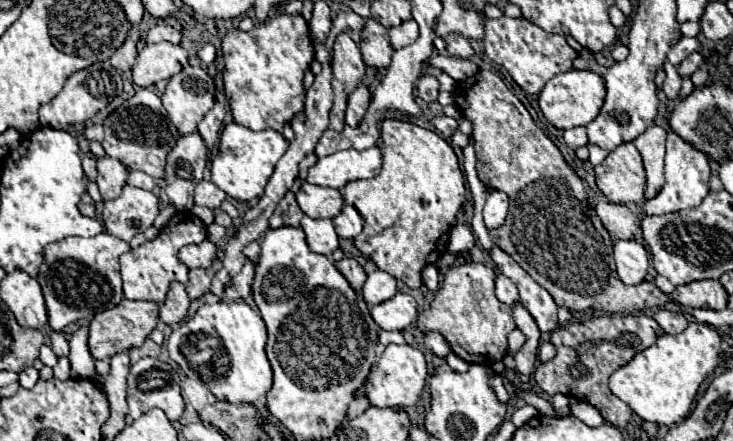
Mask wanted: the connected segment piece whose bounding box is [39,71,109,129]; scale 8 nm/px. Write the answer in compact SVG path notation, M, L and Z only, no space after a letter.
M89 71L73 73L61 93L39 107L39 121L43 127L65 129L71 123L91 119L99 109L107 107L107 97L95 97L87 89Z

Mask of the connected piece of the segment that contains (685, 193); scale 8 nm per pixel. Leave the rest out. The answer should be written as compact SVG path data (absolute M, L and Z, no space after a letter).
M677 133L667 135L667 155L665 155L665 185L661 191L653 197L647 199L641 209L645 215L663 215L663 213L675 213L681 209L691 209L695 205L701 205L705 195L709 193L709 159L695 149L691 143L683 141Z

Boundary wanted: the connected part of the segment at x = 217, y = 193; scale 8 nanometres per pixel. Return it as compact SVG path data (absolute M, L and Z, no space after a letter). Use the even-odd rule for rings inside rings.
M201 181L195 187L195 203L197 205L217 209L225 199L227 199L227 195L213 181Z

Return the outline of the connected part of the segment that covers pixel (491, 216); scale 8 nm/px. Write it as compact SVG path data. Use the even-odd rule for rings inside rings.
M491 191L483 207L483 219L487 229L497 229L503 225L509 211L509 197L501 191Z

